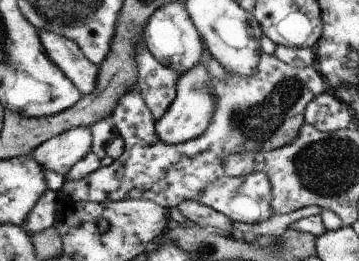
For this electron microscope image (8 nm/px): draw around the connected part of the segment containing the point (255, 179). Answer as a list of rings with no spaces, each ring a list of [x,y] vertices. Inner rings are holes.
[[[262,52],[261,64],[259,65],[258,74],[252,74],[252,76],[238,76],[238,74],[227,72],[223,81],[220,80],[220,78],[210,78],[210,86],[213,87],[213,92],[217,95],[218,108],[215,116],[213,117],[213,121],[210,122],[209,128],[206,129],[206,132],[202,134],[201,137],[183,143],[178,143],[176,145],[170,145],[166,144],[166,142],[162,142],[162,139],[158,138],[158,135],[155,131],[154,118],[152,117],[150,110],[146,108],[146,102],[144,102],[142,97],[142,91],[138,90],[137,86],[135,85],[129,93],[121,96],[118,105],[110,116],[110,119],[117,125],[117,131],[119,132],[119,135],[122,137],[122,140],[124,140],[124,151],[122,152],[122,155],[118,159],[113,160],[110,166],[101,166],[98,168],[98,170],[96,170],[96,172],[88,174],[86,178],[80,178],[80,180],[65,179],[65,184],[63,185],[62,191],[65,194],[66,199],[69,202],[76,201],[101,203],[118,202],[121,200],[132,200],[133,198],[137,198],[151,200],[152,202],[158,203],[160,206],[163,206],[166,209],[176,209],[180,202],[198,201],[203,205],[214,208],[214,210],[225,214],[228,216],[228,218],[230,218],[231,221],[234,220],[234,222],[257,224],[258,222],[268,220],[272,214],[276,213],[273,210],[273,184],[269,176],[264,173],[255,172],[252,174],[247,174],[245,177],[230,178],[229,175],[225,173],[225,160],[230,156],[230,154],[240,154],[240,152],[250,152],[250,150],[268,151],[280,149],[281,147],[289,145],[292,141],[296,140],[296,138],[301,134],[301,129],[305,126],[305,110],[308,108],[313,98],[320,96],[322,92],[324,92],[324,80],[322,80],[322,76],[320,76],[320,74],[314,70],[314,67],[292,68],[290,64],[282,62],[281,59],[275,55],[269,56],[268,54],[264,54]]]

